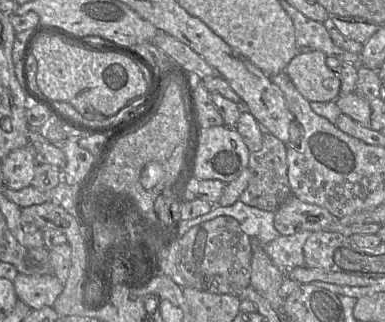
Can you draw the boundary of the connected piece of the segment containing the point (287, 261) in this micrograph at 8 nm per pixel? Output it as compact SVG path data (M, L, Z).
M304 230L292 235L280 235L265 246L272 262L287 271L305 266L303 247L312 232Z

